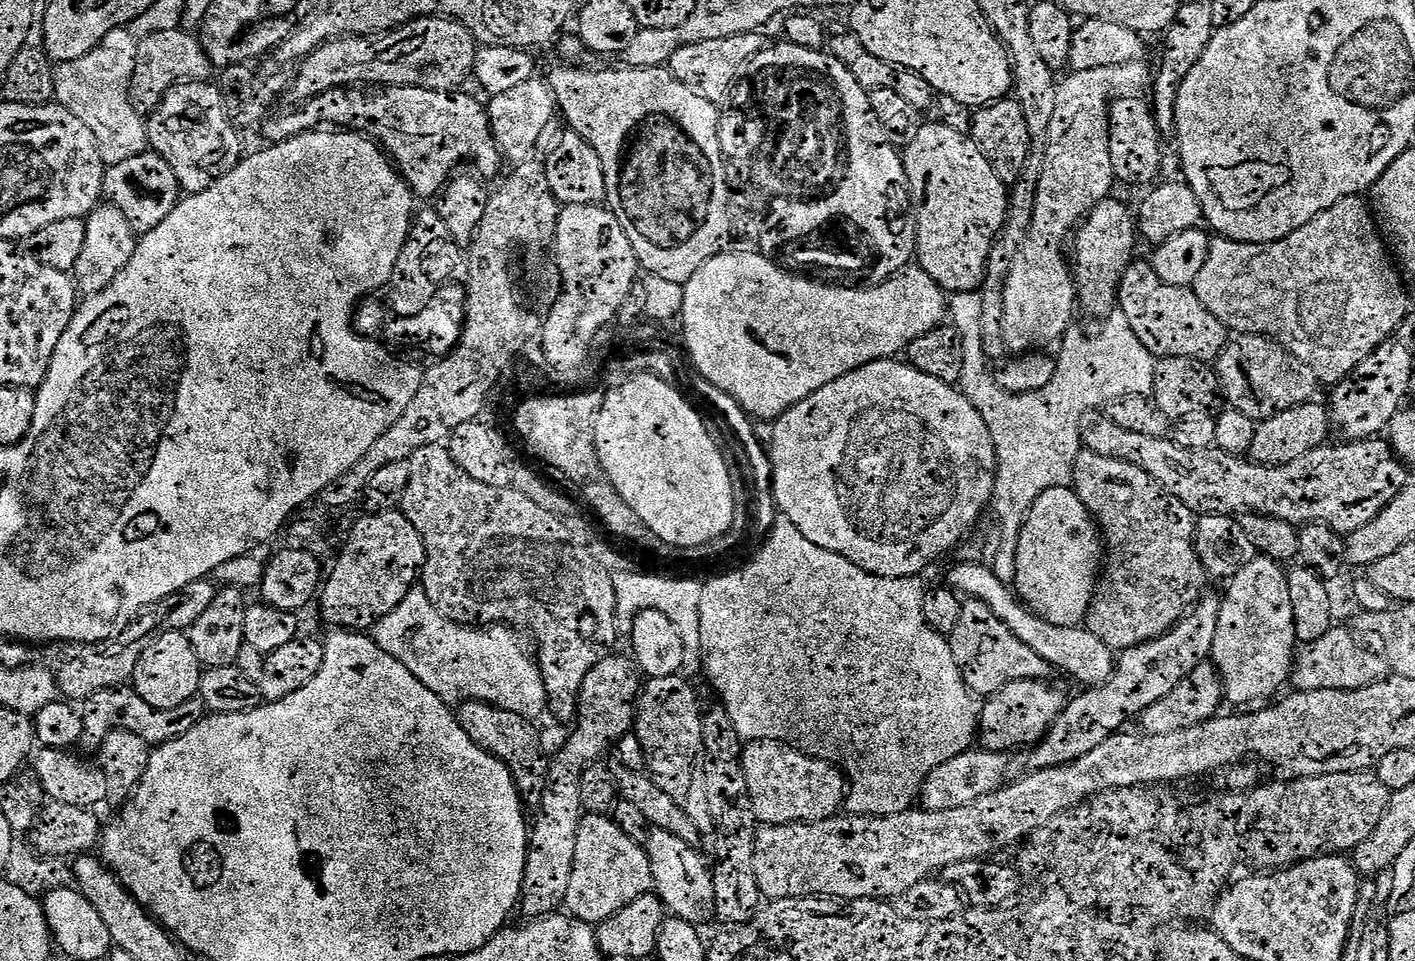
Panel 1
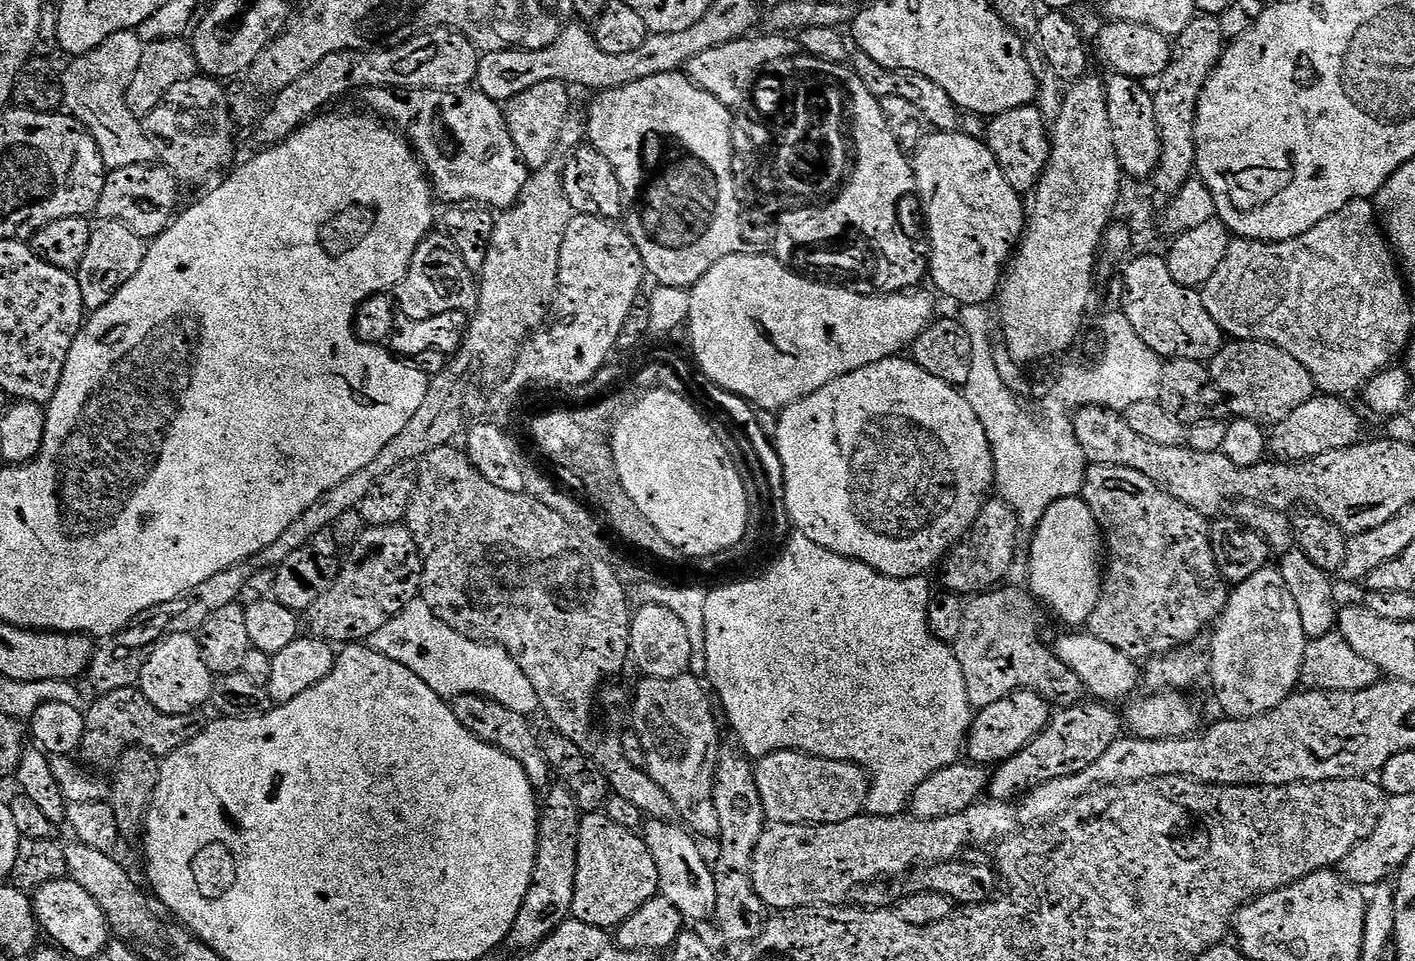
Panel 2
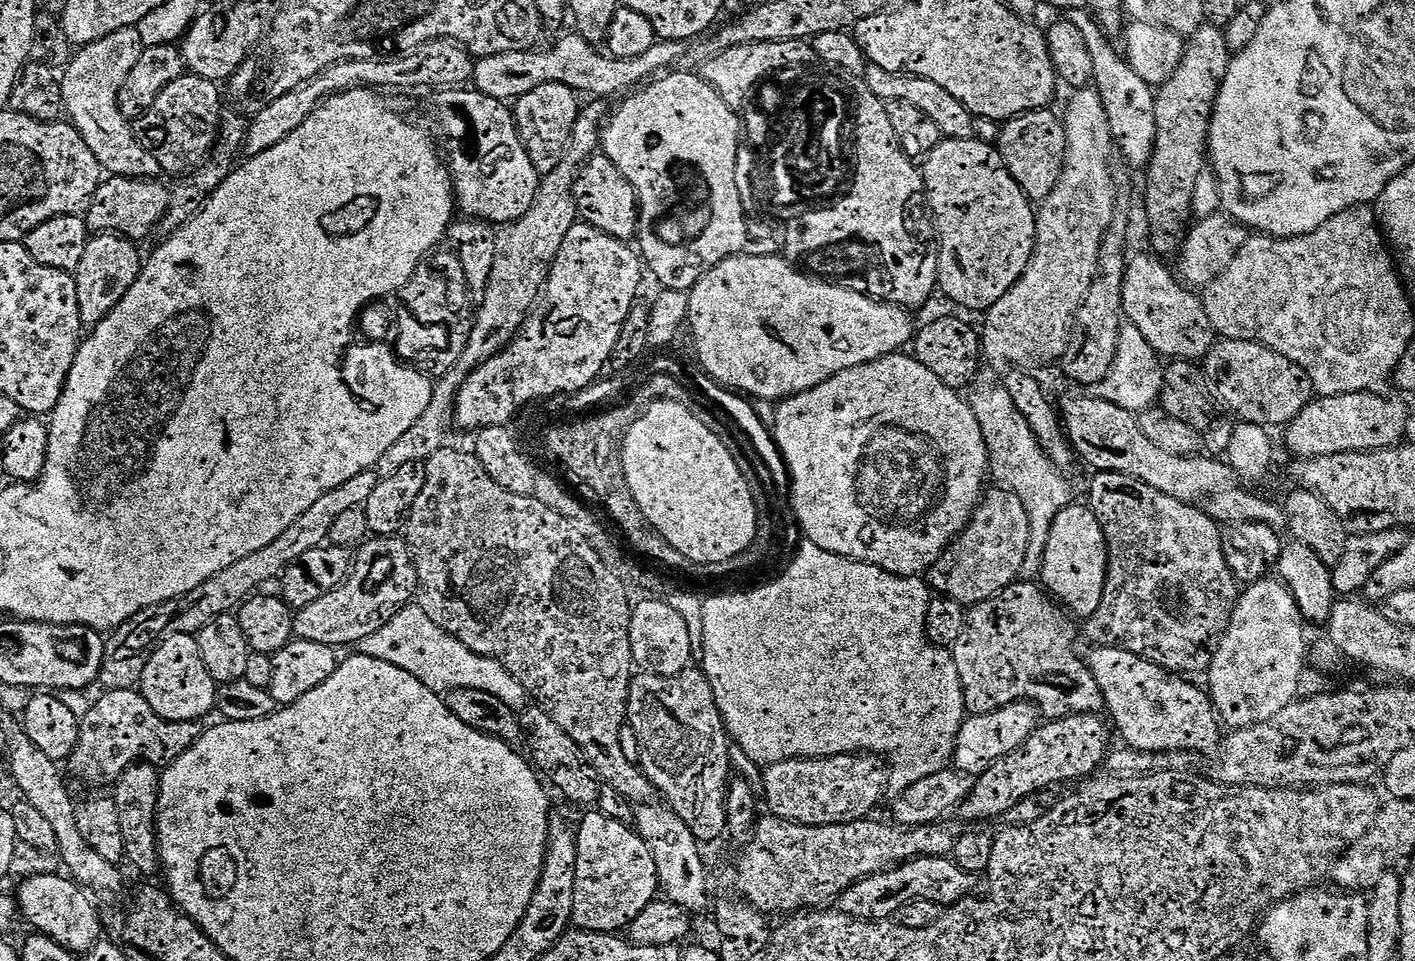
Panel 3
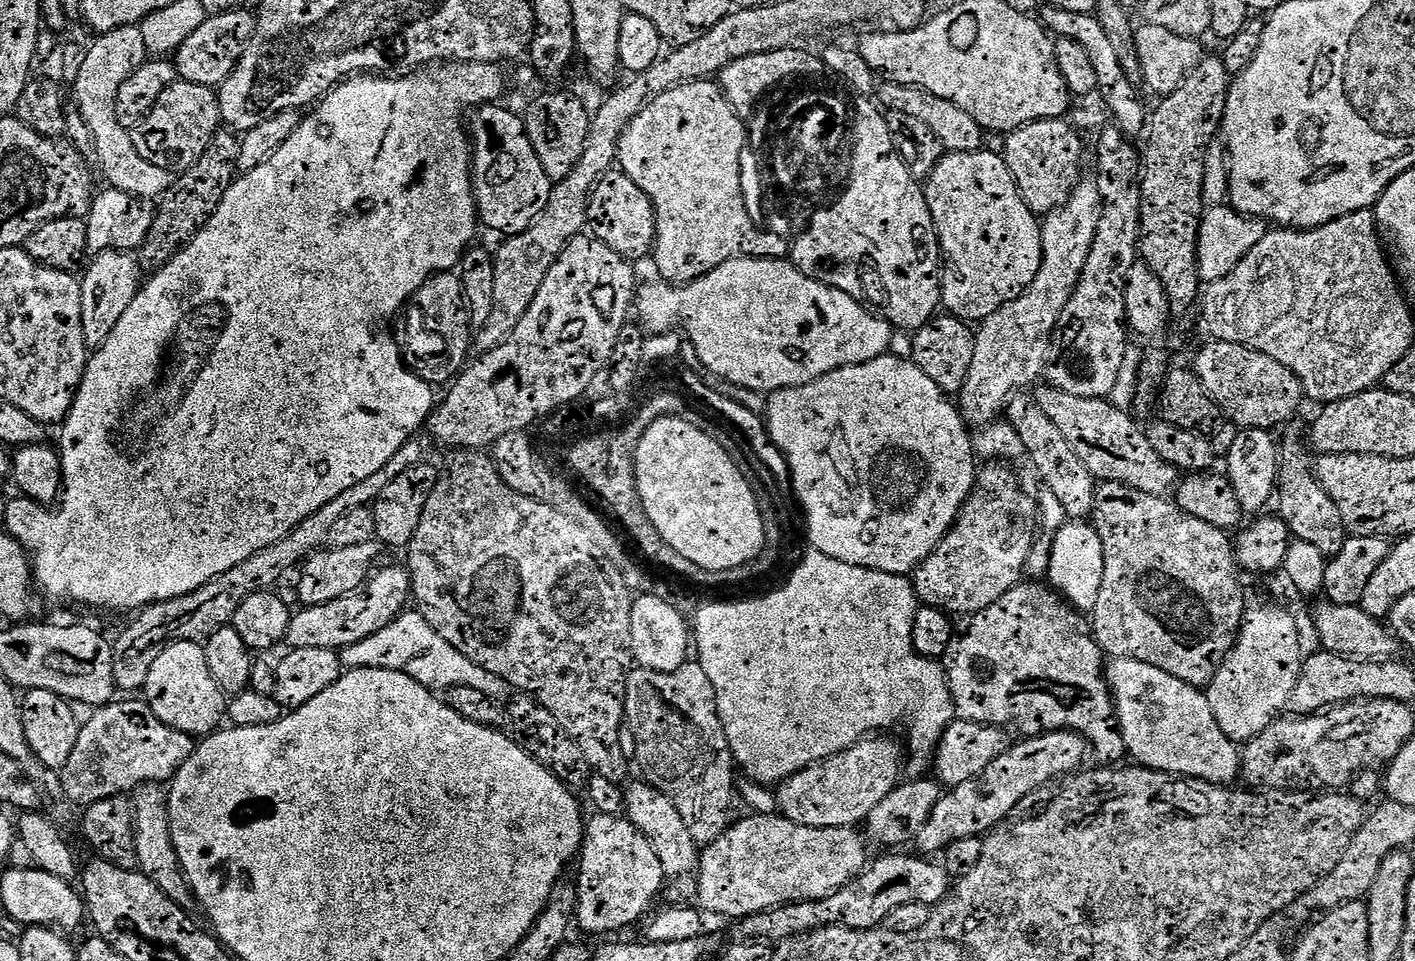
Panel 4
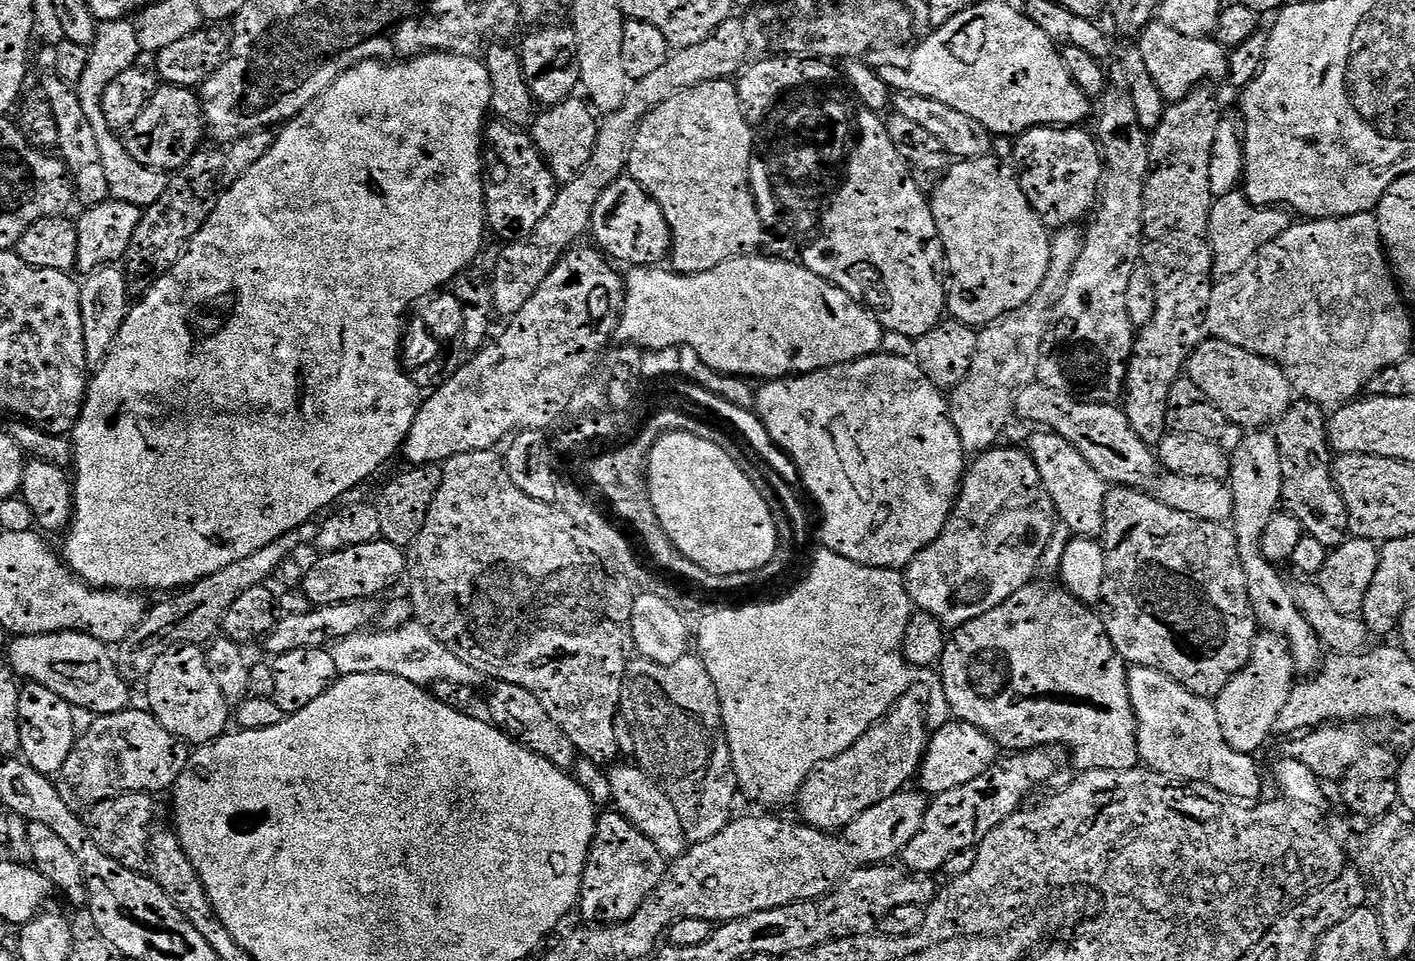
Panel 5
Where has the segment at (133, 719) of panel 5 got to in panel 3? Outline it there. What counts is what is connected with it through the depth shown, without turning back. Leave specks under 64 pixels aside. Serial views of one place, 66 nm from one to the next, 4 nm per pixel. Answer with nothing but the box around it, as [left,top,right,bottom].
[66,688,205,785]

